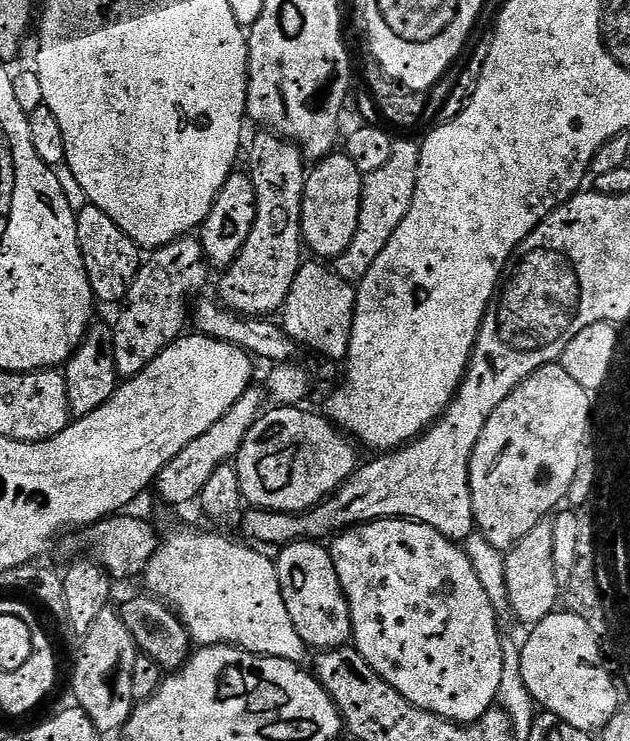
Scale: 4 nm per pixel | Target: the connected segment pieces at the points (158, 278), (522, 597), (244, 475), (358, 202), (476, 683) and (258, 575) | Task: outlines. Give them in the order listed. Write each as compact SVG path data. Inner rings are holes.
M187 236L167 244L166 247L155 249L148 259L138 269L134 282L129 288L121 305L121 312L113 323L114 334L114 362L117 375L121 379L132 379L141 373L162 352L168 348L173 341L180 338L183 333L183 326L187 325L190 314L190 296L195 297L196 293L206 282L210 268L204 257L197 237Z
M546 519L534 526L505 555L507 596L510 598L513 617L522 620L527 626L535 626L544 620L559 603L553 552L553 524L551 519Z
M272 406L250 426L234 465L243 499L251 507L271 512L309 512L355 474L357 445L327 415L306 409Z
M340 150L324 157L313 168L316 169L313 172L311 169L304 181L300 235L307 251L309 248L313 252L313 257L335 258L344 253L350 242L354 242L362 206L365 173L360 172L358 166L354 166L354 162L350 162L350 158Z
M371 520L368 524L355 524L352 528L337 532L335 536L331 537L330 551L334 570L338 570L338 582L342 582L342 590L346 594L350 606L351 643L357 652L360 652L365 662L389 683L406 702L412 703L414 707L420 708L430 715L440 717L445 722L451 722L453 725L474 724L476 720L482 719L488 711L494 708L502 677L502 634L496 629L498 617L494 606L490 606L490 598L487 597L486 590L479 584L478 578L474 574L474 566L470 566L470 558L464 553L463 547L457 541L447 540L442 534L438 534L438 530L413 520Z
M176 532L165 540L163 537L142 574L142 581L153 592L149 592L153 597L163 601L183 620L193 645L229 644L256 656L273 656L303 665L310 649L302 642L298 630L294 630L290 610L286 610L286 598L282 598L275 559L255 552L260 550L247 543L239 543L235 544L224 536L211 536L208 532Z

